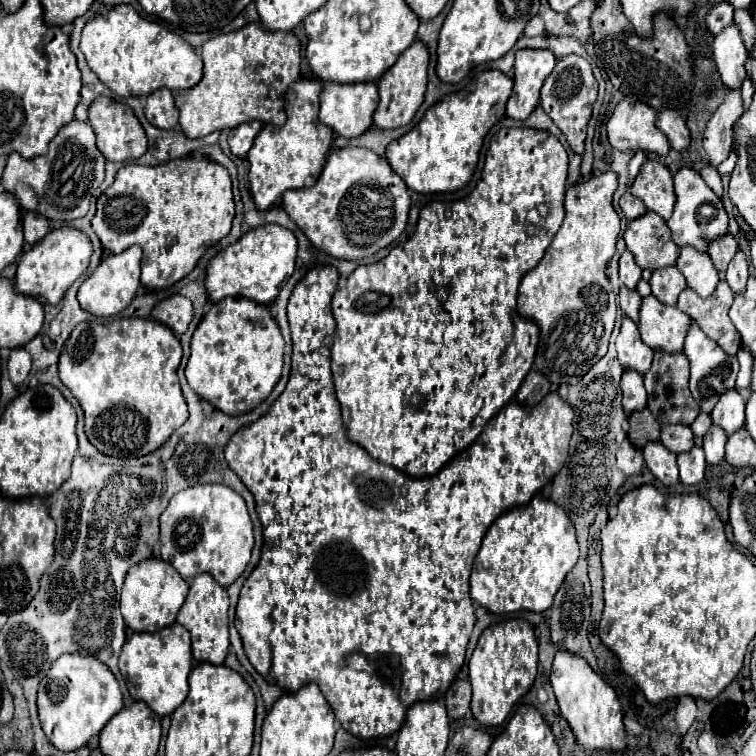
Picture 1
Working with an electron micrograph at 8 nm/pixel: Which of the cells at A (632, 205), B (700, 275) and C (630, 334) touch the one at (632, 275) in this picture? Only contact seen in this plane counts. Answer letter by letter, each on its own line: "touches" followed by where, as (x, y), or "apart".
A: apart
B: apart
C: apart

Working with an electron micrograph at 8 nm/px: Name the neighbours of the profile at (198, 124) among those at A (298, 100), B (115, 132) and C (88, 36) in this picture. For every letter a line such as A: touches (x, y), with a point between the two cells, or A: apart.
A: touches (284, 106)
B: apart
C: touches (200, 79)

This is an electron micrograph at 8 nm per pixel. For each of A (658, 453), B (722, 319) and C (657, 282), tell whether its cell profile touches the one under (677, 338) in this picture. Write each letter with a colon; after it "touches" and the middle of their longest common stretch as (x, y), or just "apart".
A: apart
B: touches (682, 311)
C: touches (661, 302)

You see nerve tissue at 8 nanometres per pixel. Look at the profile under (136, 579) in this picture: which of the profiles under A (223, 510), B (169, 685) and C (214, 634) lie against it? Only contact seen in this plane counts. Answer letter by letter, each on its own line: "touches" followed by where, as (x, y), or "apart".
A: touches (175, 569)
B: touches (155, 630)
C: touches (183, 602)

